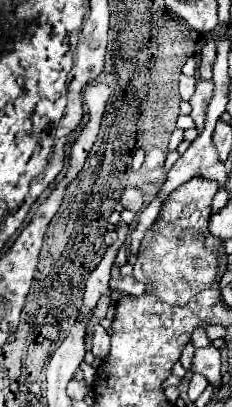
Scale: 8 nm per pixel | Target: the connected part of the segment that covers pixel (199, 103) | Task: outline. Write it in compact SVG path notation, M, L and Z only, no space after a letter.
M197 80L197 84L195 84L195 92L193 92L191 100L189 100L189 104L193 106L191 118L195 120L197 130L199 130L199 128L203 128L203 118L205 118L205 116L203 116L203 112L205 112L207 100L211 98L211 88L213 88L211 80Z

